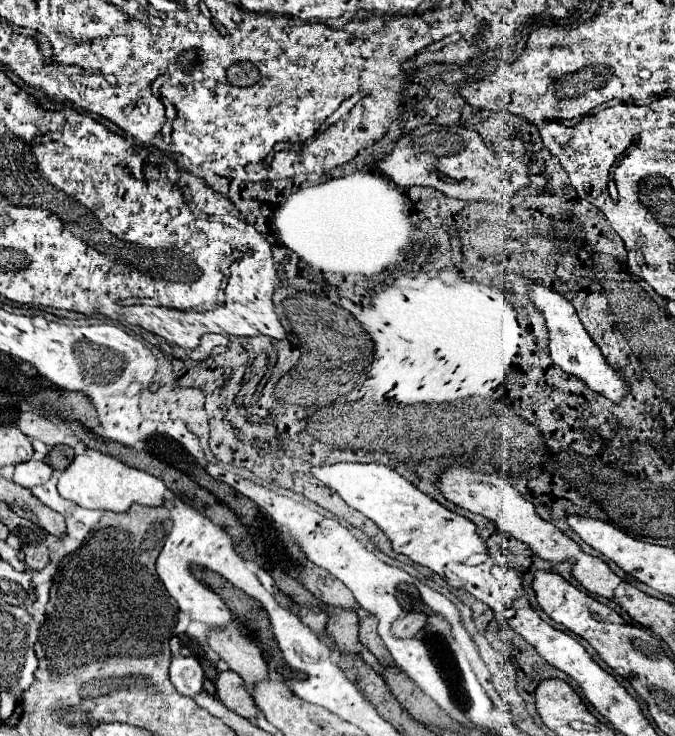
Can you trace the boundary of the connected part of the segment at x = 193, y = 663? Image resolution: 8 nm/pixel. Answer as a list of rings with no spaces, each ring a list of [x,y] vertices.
[[[172,656],[172,664],[170,664],[170,680],[176,686],[176,690],[184,696],[196,696],[202,692],[202,684],[204,684],[204,672],[200,662],[190,656]]]

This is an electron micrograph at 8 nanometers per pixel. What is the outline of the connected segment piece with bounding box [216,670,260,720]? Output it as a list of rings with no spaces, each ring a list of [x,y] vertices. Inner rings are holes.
[[[232,670],[218,674],[216,694],[218,694],[218,698],[222,700],[222,704],[226,708],[230,708],[232,712],[236,712],[236,714],[240,714],[240,716],[244,716],[248,720],[252,720],[252,718],[256,718],[260,714],[260,710],[256,708],[252,696],[246,690],[242,678]]]

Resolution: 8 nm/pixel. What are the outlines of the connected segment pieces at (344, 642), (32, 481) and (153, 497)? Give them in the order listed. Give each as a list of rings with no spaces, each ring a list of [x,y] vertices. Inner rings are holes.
[[[328,606],[328,626],[326,632],[336,642],[338,650],[360,652],[362,644],[358,640],[358,622],[360,616],[354,610],[342,610],[338,606]]]
[[[28,460],[28,462],[16,466],[16,472],[14,472],[14,478],[12,480],[16,484],[24,486],[24,488],[32,488],[32,486],[38,486],[38,484],[48,482],[50,476],[52,476],[52,468],[46,462]]]
[[[86,448],[80,456],[74,458],[74,462],[58,478],[58,492],[62,498],[68,498],[82,508],[126,512],[134,502],[146,504],[146,506],[162,506],[168,490],[164,482],[158,480],[156,476],[144,470],[126,466],[114,456]]]

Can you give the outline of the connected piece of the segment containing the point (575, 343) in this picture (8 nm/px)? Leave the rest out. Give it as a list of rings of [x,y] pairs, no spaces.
[[[532,284],[528,290],[528,298],[532,300],[532,304],[542,312],[544,320],[546,320],[546,328],[548,328],[548,348],[550,348],[550,358],[554,364],[558,364],[564,372],[578,376],[582,382],[586,382],[586,386],[594,392],[604,394],[606,398],[610,398],[612,402],[620,402],[630,388],[626,386],[626,382],[612,370],[612,366],[606,364],[604,356],[600,354],[598,346],[594,344],[594,340],[588,336],[588,332],[584,330],[574,306],[558,292]]]

